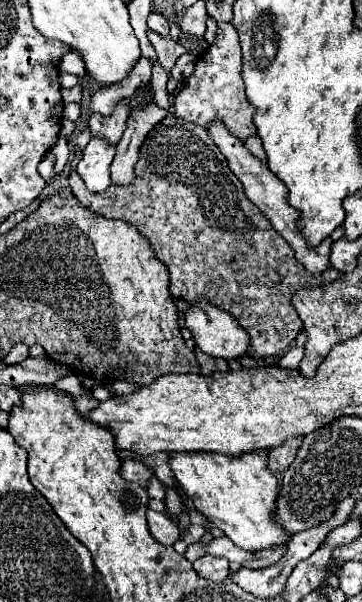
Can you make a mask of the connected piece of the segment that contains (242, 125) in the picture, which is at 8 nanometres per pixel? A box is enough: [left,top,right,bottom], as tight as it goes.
[172,23,256,141]

